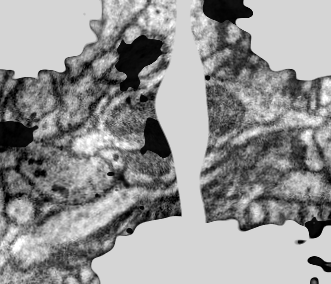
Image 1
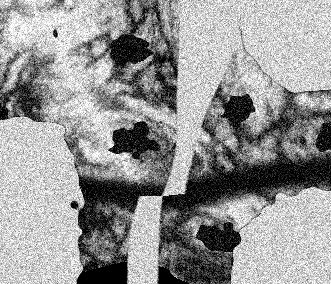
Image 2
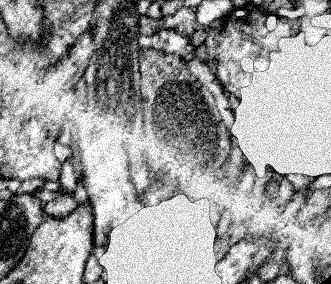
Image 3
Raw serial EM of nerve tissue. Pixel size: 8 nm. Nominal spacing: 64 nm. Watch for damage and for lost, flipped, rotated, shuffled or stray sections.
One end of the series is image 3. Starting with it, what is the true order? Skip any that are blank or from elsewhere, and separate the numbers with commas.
3, 1, 2

